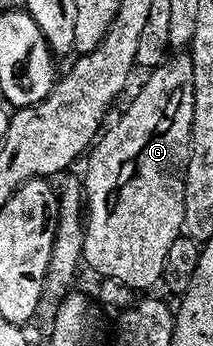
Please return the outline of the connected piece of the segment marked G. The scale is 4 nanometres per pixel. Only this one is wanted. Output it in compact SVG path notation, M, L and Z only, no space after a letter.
M174 55L167 60L166 64L149 74L146 86L134 97L134 102L126 109L126 114L105 130L104 136L93 146L89 154L90 166L86 169L84 176L84 209L86 219L86 242L82 252L85 264L91 265L102 279L116 279L136 291L150 289L161 282L164 275L164 267L168 263L168 251L172 251L172 243L183 236L184 233L184 211L186 210L186 172L190 162L190 148L192 147L192 123L196 111L196 95L194 94L194 64L189 55Z

